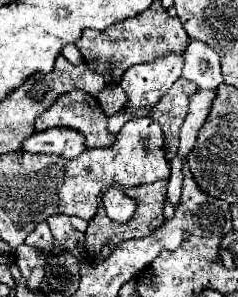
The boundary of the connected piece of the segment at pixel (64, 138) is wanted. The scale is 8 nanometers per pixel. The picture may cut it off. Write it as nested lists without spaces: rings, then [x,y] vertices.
[[[47,129],[33,133],[23,141],[23,151],[27,153],[53,153],[65,159],[75,159],[85,147],[81,133],[71,129]]]

